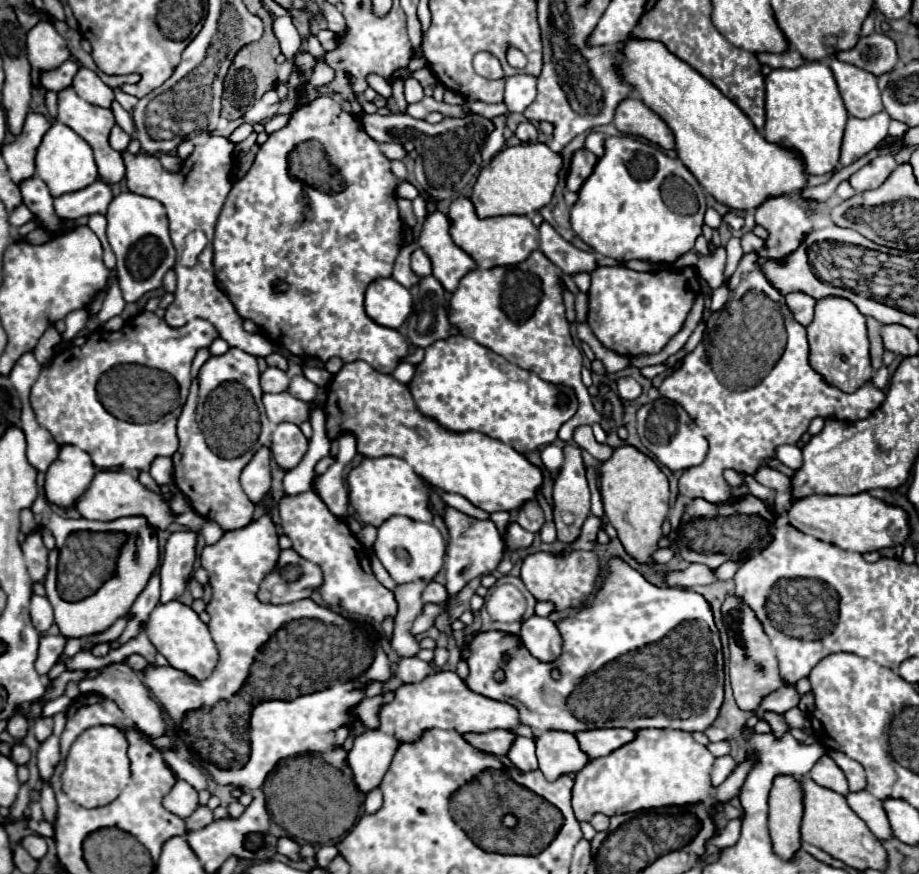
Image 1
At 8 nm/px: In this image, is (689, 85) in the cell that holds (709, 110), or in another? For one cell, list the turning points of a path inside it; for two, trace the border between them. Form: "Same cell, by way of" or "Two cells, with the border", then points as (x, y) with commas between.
Same cell, by way of (710, 104)

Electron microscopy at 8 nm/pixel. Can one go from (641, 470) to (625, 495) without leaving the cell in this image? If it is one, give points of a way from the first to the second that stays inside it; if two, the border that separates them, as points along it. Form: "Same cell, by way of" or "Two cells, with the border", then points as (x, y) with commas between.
Same cell, by way of (630, 483)

